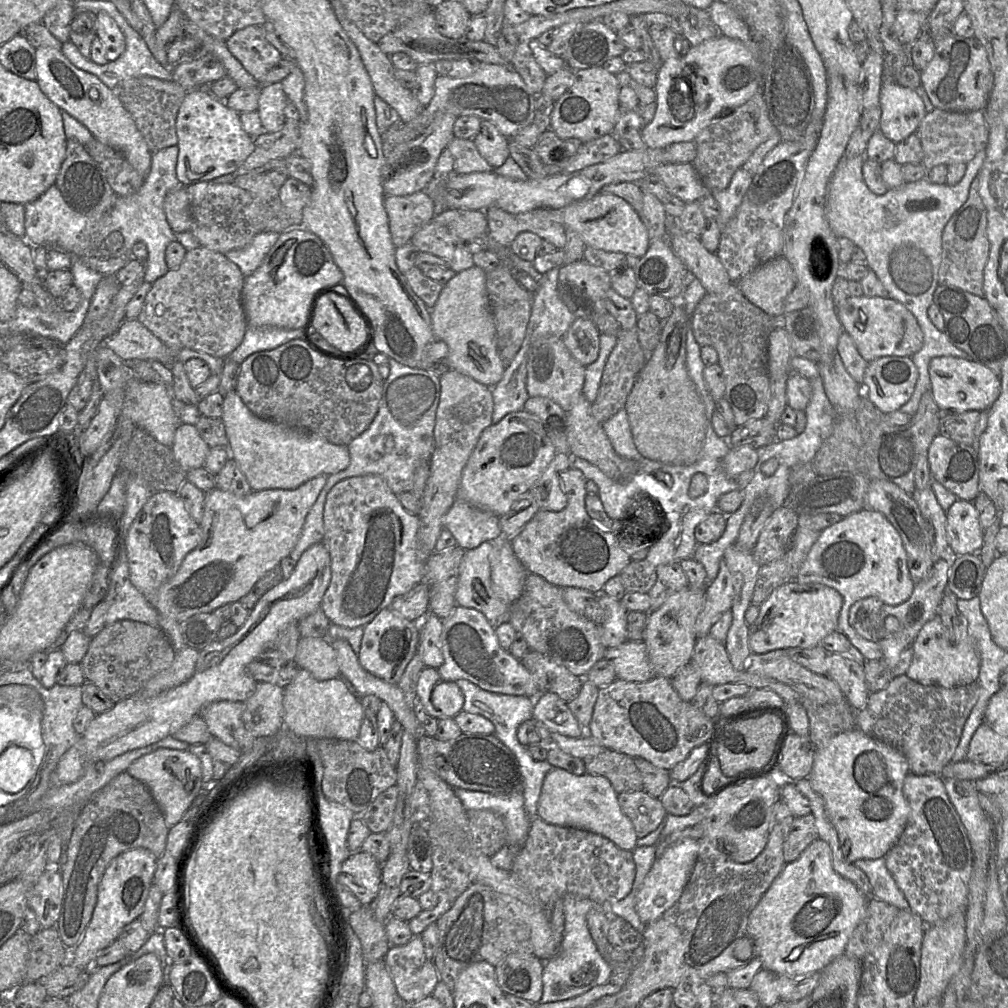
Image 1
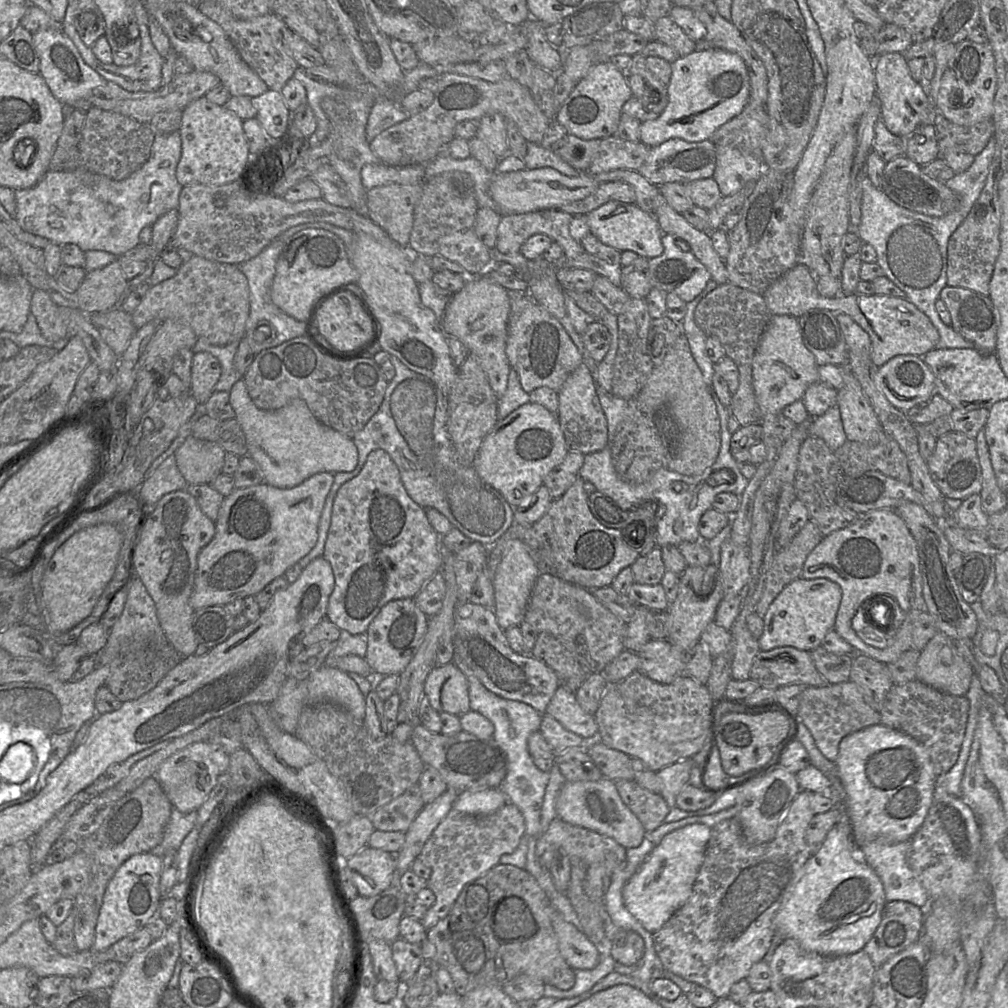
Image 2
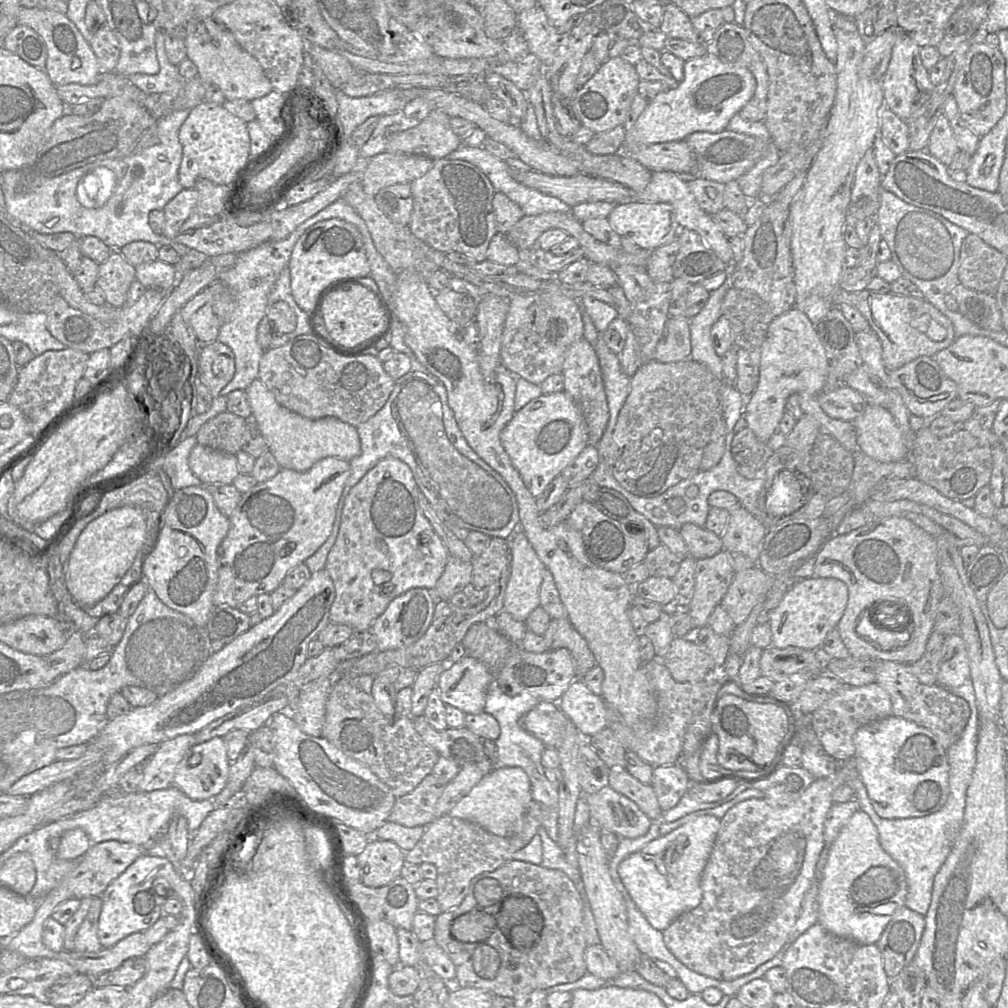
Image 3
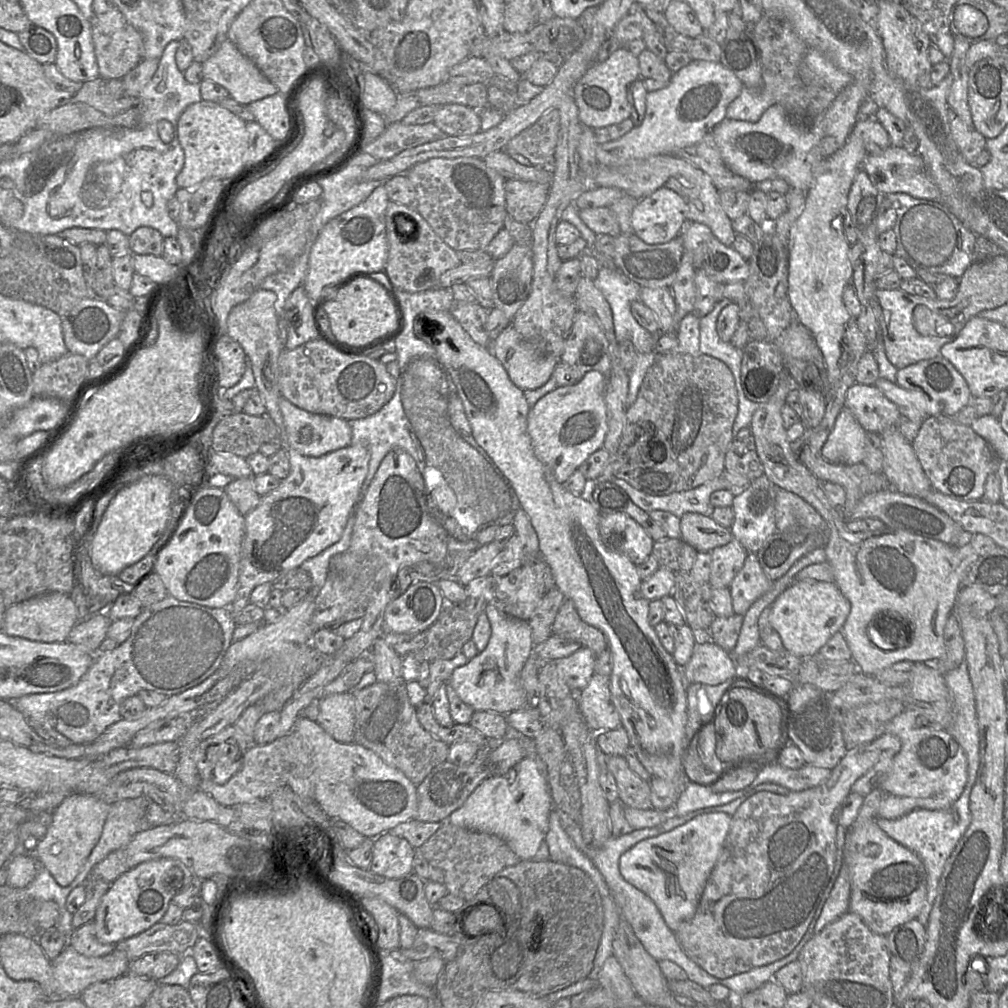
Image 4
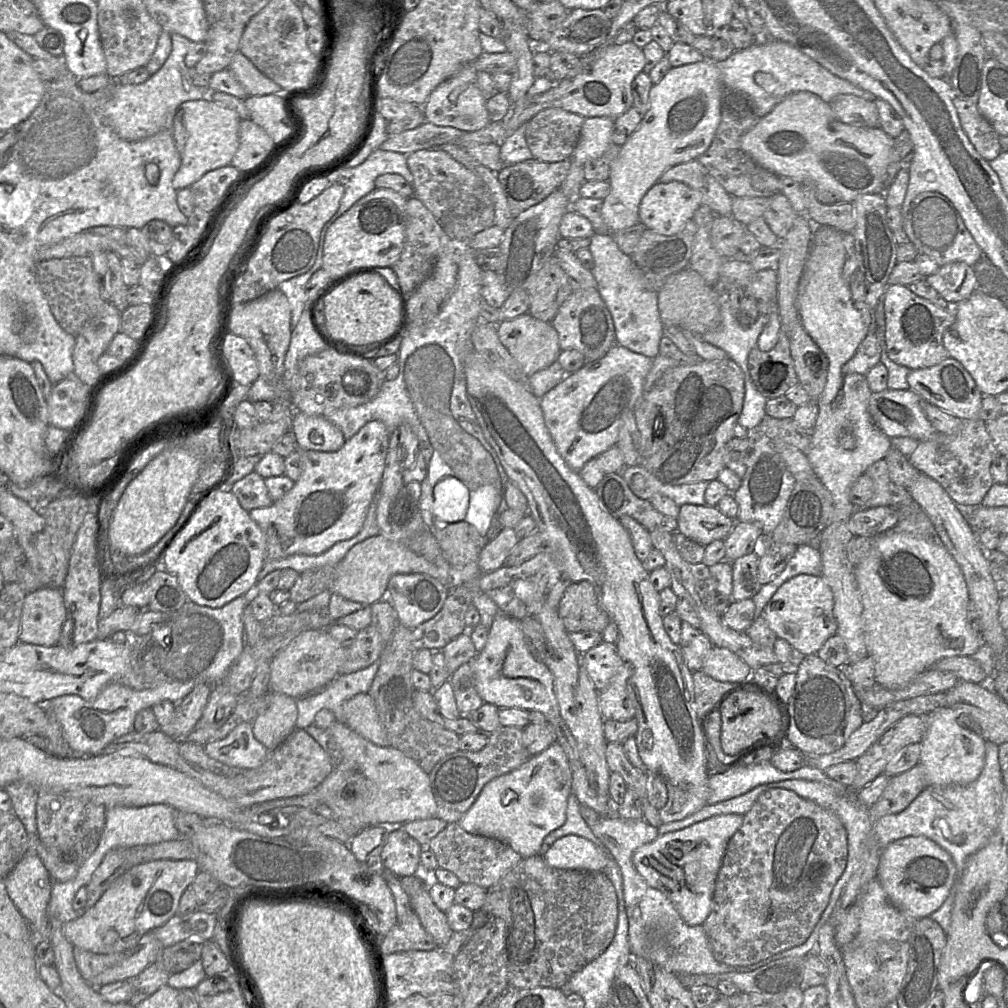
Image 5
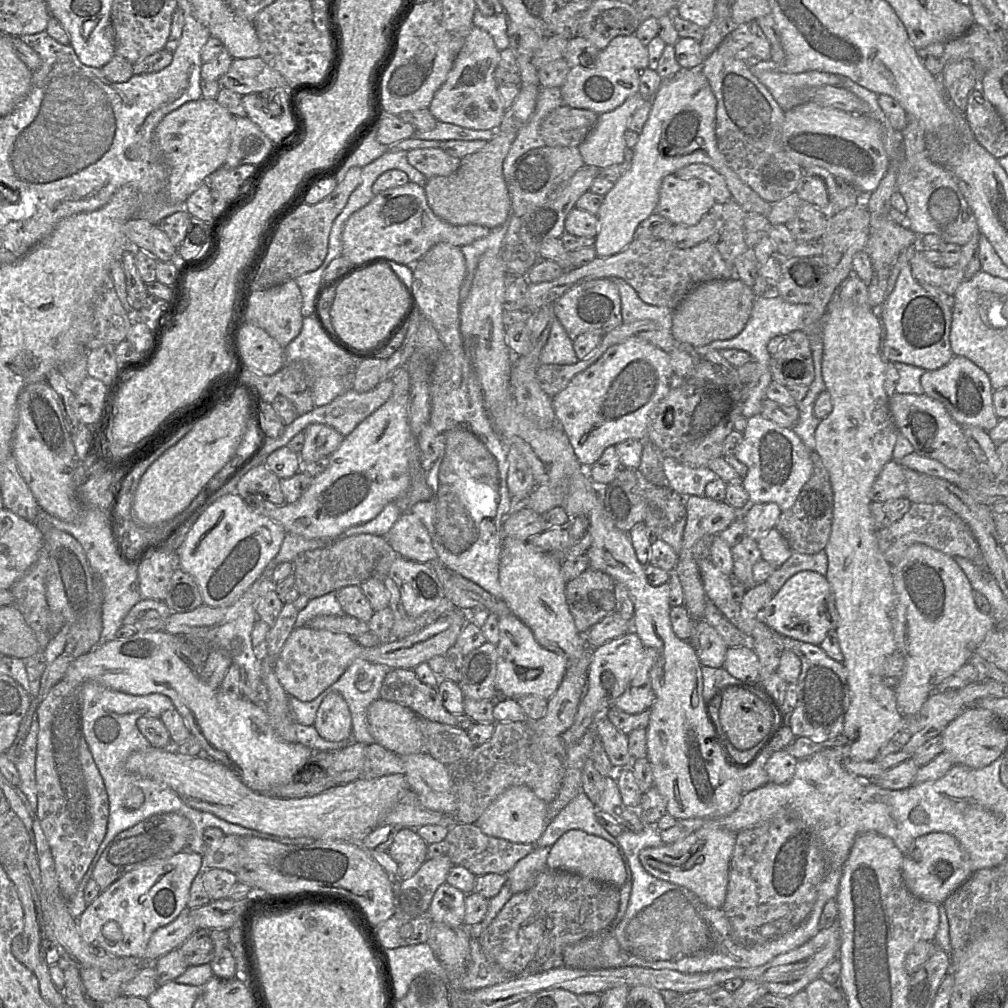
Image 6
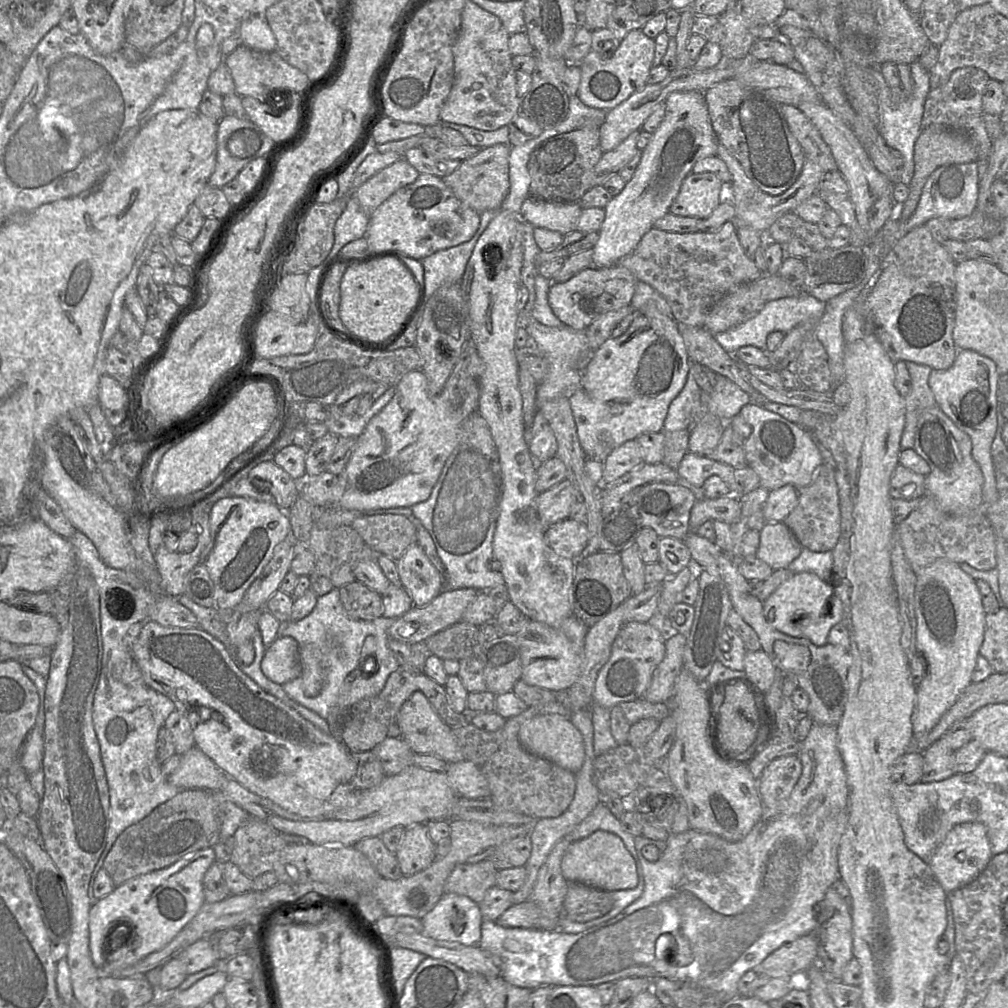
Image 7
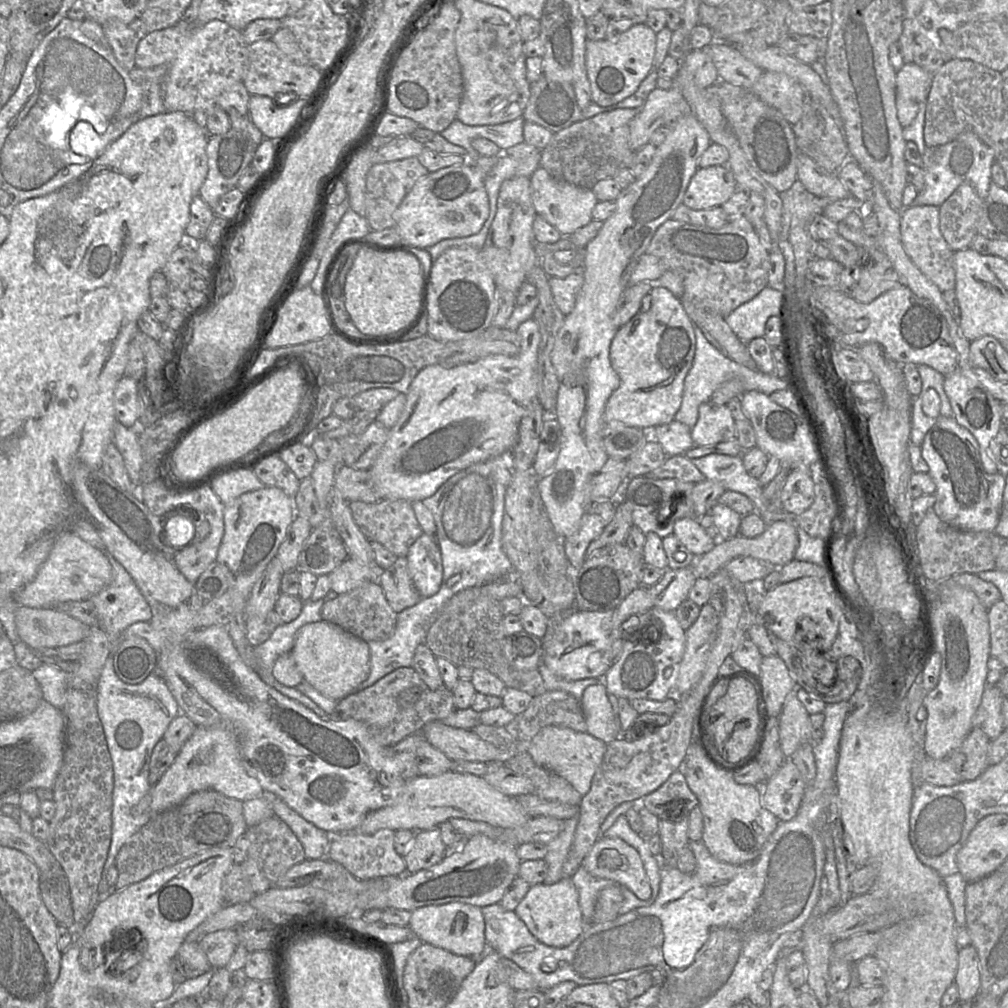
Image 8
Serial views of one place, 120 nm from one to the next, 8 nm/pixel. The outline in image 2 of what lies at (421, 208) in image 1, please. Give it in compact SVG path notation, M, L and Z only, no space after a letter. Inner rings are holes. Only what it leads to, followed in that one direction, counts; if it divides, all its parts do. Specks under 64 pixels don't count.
M391 183L367 191L367 216L381 226L399 246L406 248L414 222L414 209L422 195L422 184Z

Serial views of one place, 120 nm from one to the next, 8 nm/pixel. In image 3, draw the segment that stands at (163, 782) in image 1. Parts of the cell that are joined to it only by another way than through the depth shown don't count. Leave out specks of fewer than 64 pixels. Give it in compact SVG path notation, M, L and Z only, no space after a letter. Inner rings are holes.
M222 737L194 745L178 764L173 785L193 800L215 797L226 786L231 762Z

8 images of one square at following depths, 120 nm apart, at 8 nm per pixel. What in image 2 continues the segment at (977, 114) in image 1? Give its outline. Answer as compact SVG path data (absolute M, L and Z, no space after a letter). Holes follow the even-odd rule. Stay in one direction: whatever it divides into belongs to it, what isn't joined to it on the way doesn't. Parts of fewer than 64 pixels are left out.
M941 114L932 117L936 129L939 158L947 153L978 155L994 135L992 120L984 120L972 126L961 126Z

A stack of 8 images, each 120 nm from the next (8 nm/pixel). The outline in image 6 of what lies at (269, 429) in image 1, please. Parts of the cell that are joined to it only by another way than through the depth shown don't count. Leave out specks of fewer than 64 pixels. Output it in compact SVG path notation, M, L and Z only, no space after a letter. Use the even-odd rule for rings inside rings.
M312 424L304 431L305 442L299 454L300 460L312 461L330 456L341 445L344 436L324 424Z

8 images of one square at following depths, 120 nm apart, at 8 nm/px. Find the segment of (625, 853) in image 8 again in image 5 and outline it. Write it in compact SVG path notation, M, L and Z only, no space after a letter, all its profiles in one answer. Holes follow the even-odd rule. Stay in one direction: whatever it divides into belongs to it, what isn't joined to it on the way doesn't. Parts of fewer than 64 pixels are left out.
M567 835L555 841L543 859L556 869L602 872L609 857L590 840Z

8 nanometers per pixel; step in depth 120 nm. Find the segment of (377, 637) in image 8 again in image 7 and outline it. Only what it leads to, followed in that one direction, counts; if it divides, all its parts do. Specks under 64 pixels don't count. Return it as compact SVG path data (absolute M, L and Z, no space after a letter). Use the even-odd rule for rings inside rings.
M355 580L339 588L341 603L349 616L357 620L375 620L383 616L382 596Z

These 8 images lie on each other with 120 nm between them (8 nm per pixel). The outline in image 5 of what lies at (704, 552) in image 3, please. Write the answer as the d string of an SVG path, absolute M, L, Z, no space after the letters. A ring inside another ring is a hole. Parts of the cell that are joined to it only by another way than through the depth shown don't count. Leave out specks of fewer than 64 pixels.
M684 504L680 506L677 531L703 546L709 545L715 540L725 540L731 533L737 521L723 515L716 506Z

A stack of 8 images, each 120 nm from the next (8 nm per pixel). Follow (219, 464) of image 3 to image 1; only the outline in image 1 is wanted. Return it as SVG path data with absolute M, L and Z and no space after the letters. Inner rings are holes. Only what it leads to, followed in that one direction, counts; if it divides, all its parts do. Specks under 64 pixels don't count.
M180 424L176 429L171 450L174 459L184 472L203 468L210 449L195 426Z

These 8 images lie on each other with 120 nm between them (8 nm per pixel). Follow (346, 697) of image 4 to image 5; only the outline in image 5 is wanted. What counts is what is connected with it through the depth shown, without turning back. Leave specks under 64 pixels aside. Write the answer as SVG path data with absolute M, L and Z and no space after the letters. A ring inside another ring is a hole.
M367 693L357 694L343 704L345 724L355 733L378 746L389 746L387 732L374 701Z

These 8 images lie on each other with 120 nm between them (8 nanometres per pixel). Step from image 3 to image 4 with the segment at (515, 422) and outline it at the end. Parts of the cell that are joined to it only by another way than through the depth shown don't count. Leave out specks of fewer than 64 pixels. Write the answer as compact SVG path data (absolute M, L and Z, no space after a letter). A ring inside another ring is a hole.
M588 371L578 382L556 387L530 406L527 432L534 454L559 483L564 482L591 453L603 447L607 433L606 383L606 374Z

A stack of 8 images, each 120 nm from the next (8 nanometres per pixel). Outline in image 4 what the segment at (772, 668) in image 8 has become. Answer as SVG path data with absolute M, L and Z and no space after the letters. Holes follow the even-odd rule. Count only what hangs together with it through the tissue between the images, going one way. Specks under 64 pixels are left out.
M712 641L697 642L689 661L681 667L687 684L717 685L741 674L732 654Z

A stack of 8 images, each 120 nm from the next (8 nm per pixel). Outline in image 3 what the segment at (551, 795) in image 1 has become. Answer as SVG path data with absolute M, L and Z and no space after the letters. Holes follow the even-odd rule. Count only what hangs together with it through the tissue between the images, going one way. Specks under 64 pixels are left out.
M609 785L595 794L586 795L585 801L589 818L601 830L611 831L621 838L641 837L653 822L632 800Z

